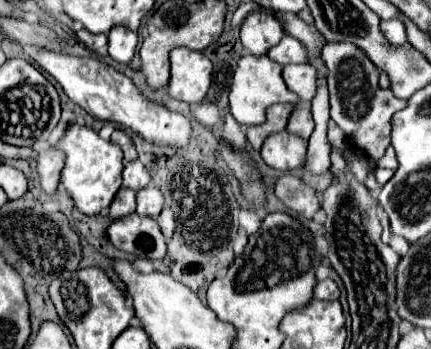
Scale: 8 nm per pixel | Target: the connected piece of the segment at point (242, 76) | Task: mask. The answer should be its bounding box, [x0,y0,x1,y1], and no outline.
[230,56,300,126]

